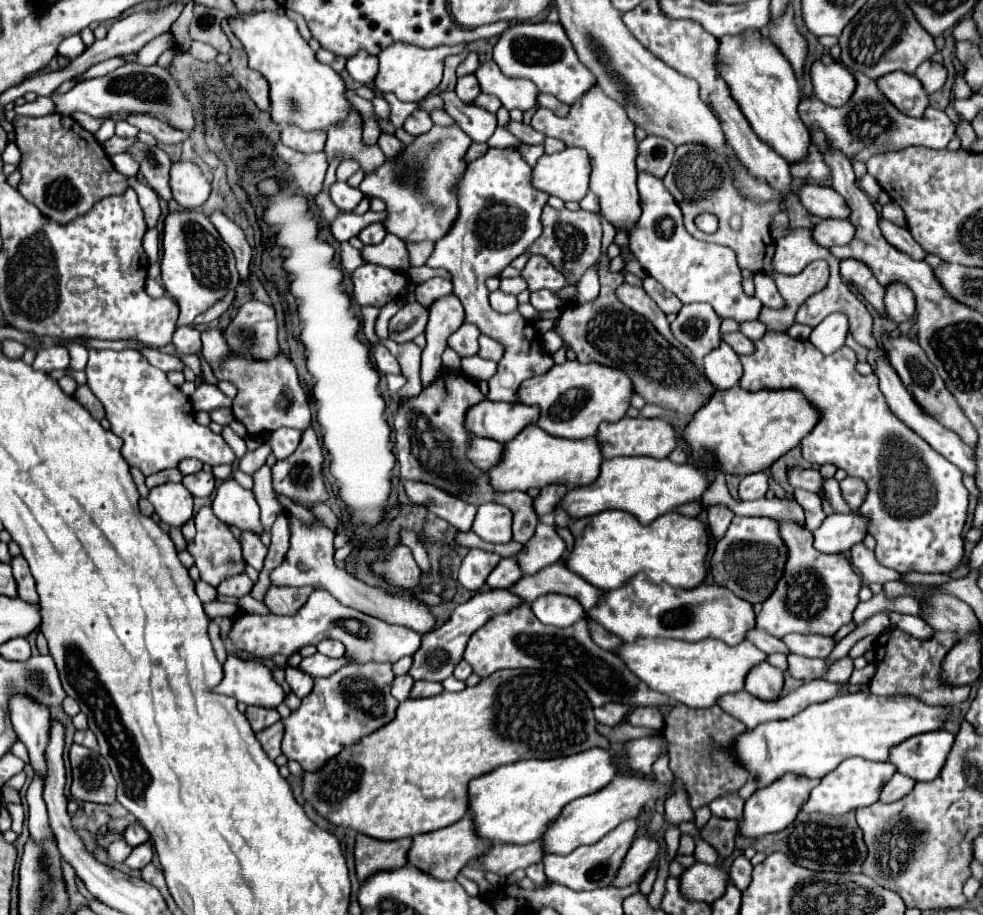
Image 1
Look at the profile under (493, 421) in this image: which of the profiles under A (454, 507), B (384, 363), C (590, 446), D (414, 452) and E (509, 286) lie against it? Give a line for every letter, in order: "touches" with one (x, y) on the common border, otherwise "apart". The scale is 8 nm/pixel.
A: apart
B: apart
C: touches (518, 433)
D: touches (467, 413)
E: apart

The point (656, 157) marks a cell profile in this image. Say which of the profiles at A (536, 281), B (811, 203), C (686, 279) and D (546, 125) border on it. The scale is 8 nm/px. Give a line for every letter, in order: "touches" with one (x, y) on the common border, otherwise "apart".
A: apart
B: apart
C: touches (651, 173)
D: touches (636, 156)

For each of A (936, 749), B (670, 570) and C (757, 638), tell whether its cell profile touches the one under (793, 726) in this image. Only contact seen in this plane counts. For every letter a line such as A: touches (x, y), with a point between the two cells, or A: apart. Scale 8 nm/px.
A: touches (910, 738)
B: apart
C: apart

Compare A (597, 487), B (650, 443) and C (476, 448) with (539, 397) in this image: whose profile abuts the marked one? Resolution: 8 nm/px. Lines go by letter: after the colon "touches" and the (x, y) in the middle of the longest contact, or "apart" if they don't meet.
A: apart
B: touches (608, 421)
C: apart

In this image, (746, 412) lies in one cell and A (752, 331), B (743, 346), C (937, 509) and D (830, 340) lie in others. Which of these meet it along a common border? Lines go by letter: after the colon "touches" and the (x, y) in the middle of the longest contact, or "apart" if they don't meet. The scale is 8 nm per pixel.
A: apart
B: apart
C: touches (797, 390)
D: apart

